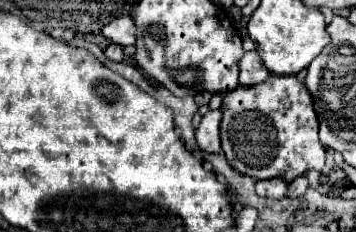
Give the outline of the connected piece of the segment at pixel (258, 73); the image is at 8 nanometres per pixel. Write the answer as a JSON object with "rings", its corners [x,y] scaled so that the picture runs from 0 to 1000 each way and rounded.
{"rings":[[[697,220],[680,237],[680,263],[674,263],[674,358],[680,366],[742,358],[753,332],[758,332],[758,315],[742,289],[742,272],[719,220]]]}

